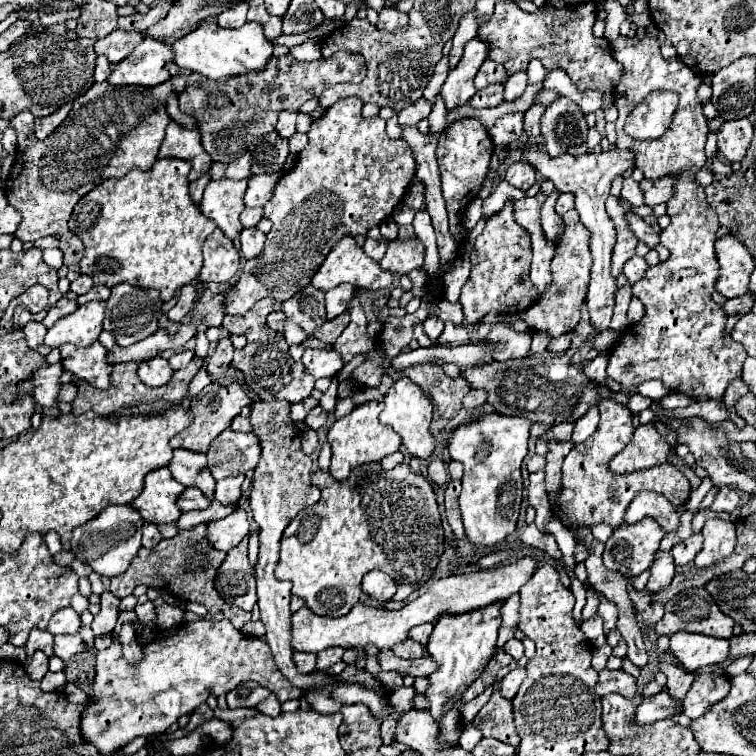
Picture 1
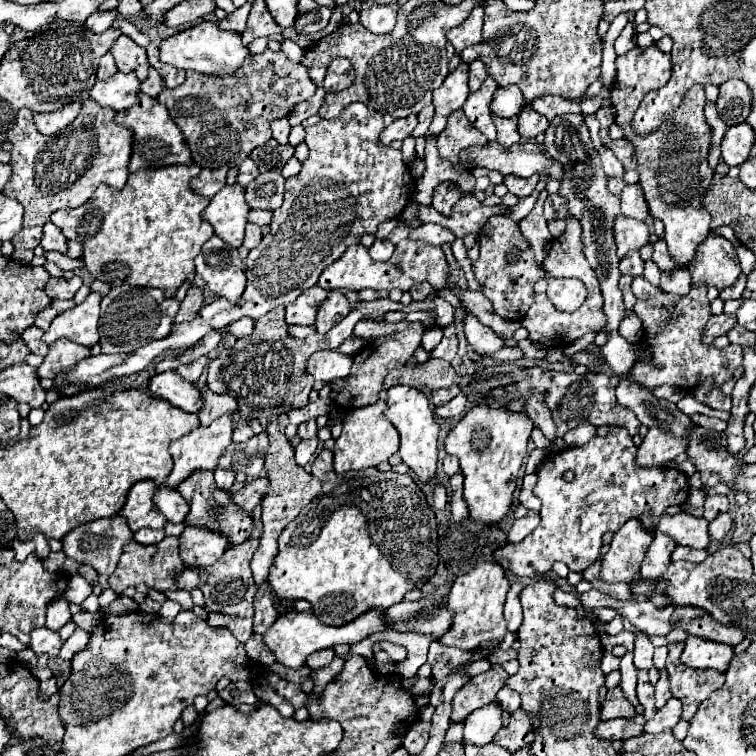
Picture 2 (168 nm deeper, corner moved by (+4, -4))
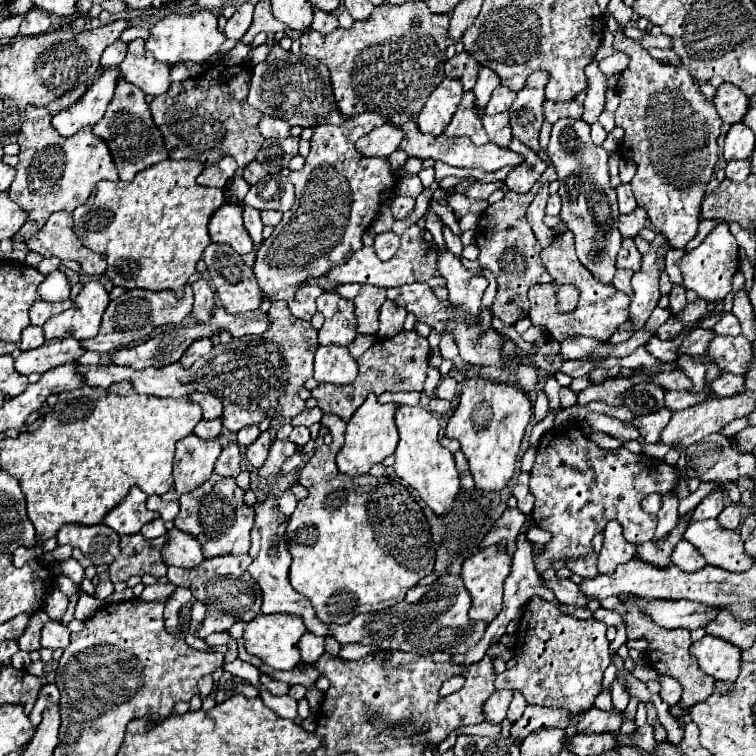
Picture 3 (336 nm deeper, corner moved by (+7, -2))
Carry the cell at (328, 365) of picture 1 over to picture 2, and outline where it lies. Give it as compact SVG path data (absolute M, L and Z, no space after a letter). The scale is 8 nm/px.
M321 350L311 356L307 368L315 380L331 382L335 378L349 376L351 364L353 364L353 358L347 354L341 354L339 350Z

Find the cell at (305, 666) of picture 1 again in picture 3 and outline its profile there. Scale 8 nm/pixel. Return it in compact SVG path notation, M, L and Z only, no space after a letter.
M262 674L262 676L260 676L260 680L262 680L262 684L264 684L272 694L276 694L276 696L288 694L288 690L290 690L290 686L288 686L288 684L282 684L282 682L274 680L274 678L268 678L268 674Z

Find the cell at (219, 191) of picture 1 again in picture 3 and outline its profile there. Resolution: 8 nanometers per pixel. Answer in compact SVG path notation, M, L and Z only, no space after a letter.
M224 202L210 218L208 224L212 242L224 242L230 244L238 254L248 254L254 244L250 236L246 234L246 228L242 224L242 206Z

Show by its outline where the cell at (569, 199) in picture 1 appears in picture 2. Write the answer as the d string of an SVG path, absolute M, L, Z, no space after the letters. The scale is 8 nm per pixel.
M549 194L549 198L545 200L545 218L547 220L563 220L563 218L567 218L565 200L561 200L559 194Z

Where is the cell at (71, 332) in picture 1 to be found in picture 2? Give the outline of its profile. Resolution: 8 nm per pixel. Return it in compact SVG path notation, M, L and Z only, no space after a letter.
M91 292L81 304L77 304L71 310L65 310L57 318L53 318L51 326L43 334L43 340L47 344L51 344L57 338L67 336L67 338L75 340L77 344L83 344L89 348L95 346L99 342L97 324L99 324L101 298L103 296L99 292Z

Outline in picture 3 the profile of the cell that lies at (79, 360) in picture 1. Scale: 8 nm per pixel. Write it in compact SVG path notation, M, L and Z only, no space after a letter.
M60 338L60 340L46 340L36 350L22 352L15 359L14 366L20 374L44 374L46 370L78 360L84 354L82 346L74 338Z

